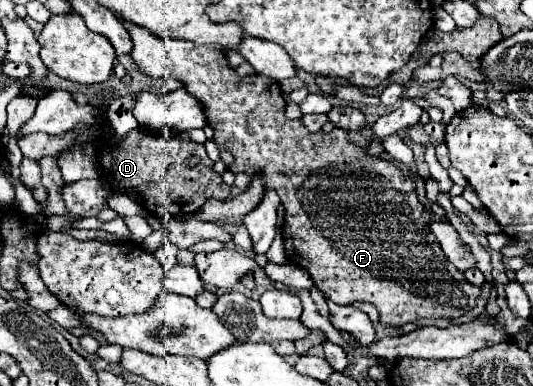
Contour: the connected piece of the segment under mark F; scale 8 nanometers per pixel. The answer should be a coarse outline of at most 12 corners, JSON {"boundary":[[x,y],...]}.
{"boundary":[[130,25],[136,65],[206,107],[228,169],[264,173],[284,247],[336,305],[452,319],[480,287],[412,175],[286,119],[222,49]]}

